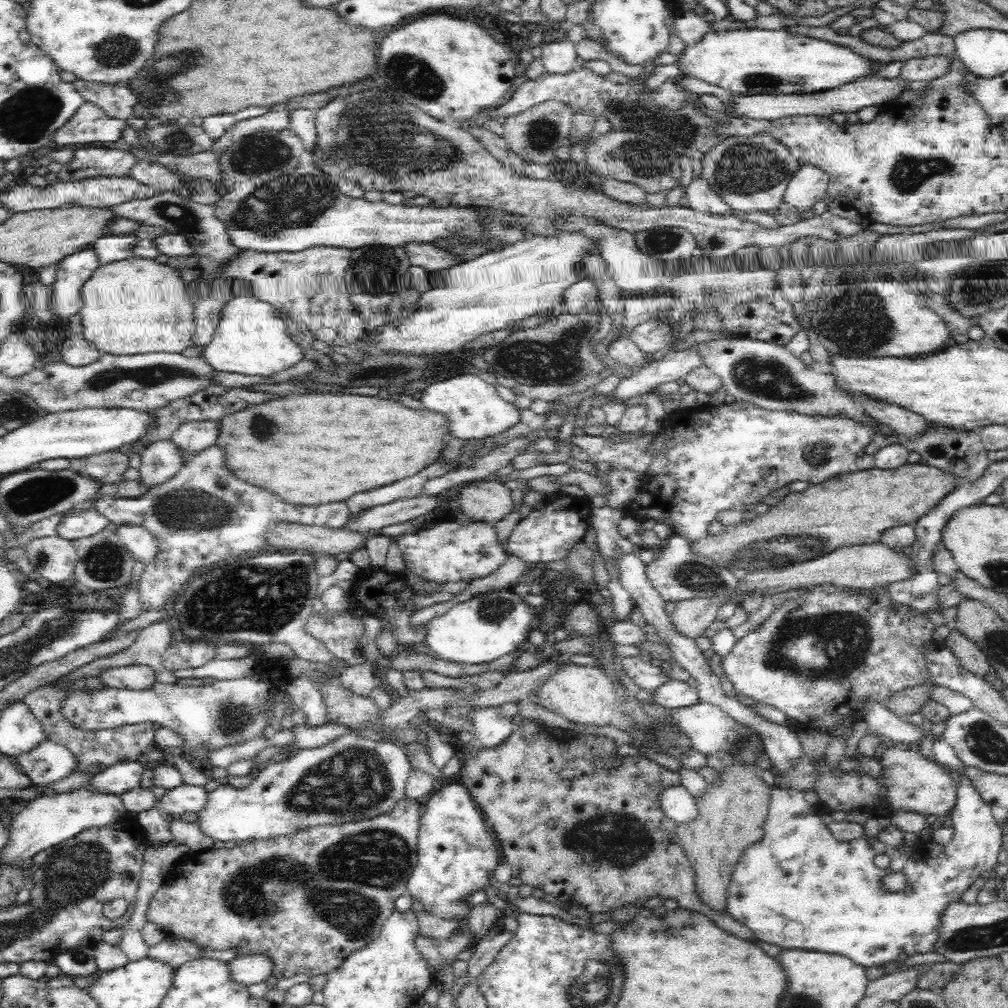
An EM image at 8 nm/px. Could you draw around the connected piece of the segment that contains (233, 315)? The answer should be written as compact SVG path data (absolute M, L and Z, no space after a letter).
M236 296L220 307L219 317L211 341L199 354L212 370L270 376L296 364L303 357L300 346L289 337L286 321L266 302L250 296Z

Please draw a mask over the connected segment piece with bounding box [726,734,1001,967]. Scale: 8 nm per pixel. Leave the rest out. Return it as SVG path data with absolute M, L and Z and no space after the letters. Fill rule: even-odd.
M938 734L931 743L936 762L948 765L960 772L961 783L957 789L957 801L953 806L953 834L946 844L942 858L924 858L914 862L912 856L922 856L918 846L912 850L884 846L877 837L857 838L852 842L836 840L828 827L820 821L814 806L804 801L803 792L792 789L772 788L768 816L763 837L748 845L735 864L730 884L726 889L726 913L747 926L756 938L768 944L776 944L786 950L820 950L826 954L840 954L857 965L880 966L891 960L904 961L914 954L931 952L931 945L939 930L939 918L952 902L958 902L958 894L969 888L978 874L996 864L1001 850L1001 832L992 816L992 806L984 802L964 777L964 765L956 757L954 749ZM878 854L890 858L890 866L880 869L874 863ZM900 870L908 877L908 886L902 894L888 894L880 888L880 878Z

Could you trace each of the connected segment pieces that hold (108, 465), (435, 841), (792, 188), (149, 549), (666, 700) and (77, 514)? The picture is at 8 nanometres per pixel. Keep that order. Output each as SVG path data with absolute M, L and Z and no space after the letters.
M123 451L91 454L84 458L73 458L69 469L98 484L118 484L124 481L124 474L131 466L128 455Z
M449 783L434 792L434 796L426 803L424 816L420 817L418 862L408 879L407 890L411 896L416 896L422 902L426 911L442 918L446 916L448 919L460 916L466 922L470 906L460 904L458 900L488 884L488 874L494 874L493 868L500 859L500 853L498 846L494 846L492 836L486 832L482 813L472 800L471 794L468 794L467 788L464 785Z
M800 162L795 174L792 174L783 195L783 202L799 212L810 210L827 193L831 177L828 172Z
M117 525L114 526L118 542L121 542L134 556L144 564L153 559L157 553L157 546L152 535L142 526Z
M670 678L666 684L652 692L652 703L662 706L664 710L686 708L699 702L697 688L688 682L679 682Z
M80 506L63 513L58 521L56 532L60 538L74 541L94 536L108 524L109 520L94 507L82 509Z

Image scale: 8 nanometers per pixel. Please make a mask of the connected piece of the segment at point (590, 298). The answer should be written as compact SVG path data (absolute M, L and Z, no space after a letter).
M589 279L579 280L572 284L570 288L564 290L561 298L562 312L579 313L588 311L596 313L598 311L606 313L604 306L598 302L598 290Z

